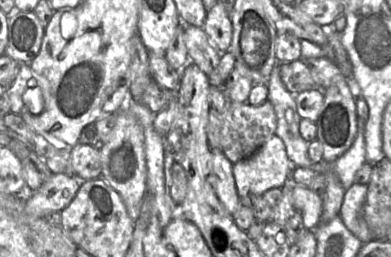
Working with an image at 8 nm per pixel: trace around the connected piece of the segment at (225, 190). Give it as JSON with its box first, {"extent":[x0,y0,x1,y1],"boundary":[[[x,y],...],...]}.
{"extent":[212,149,241,214],"boundary":[[[221,149],[212,150],[213,175],[216,194],[230,213],[234,214],[241,206],[241,198],[238,194],[233,175],[233,163],[225,156]]]}

